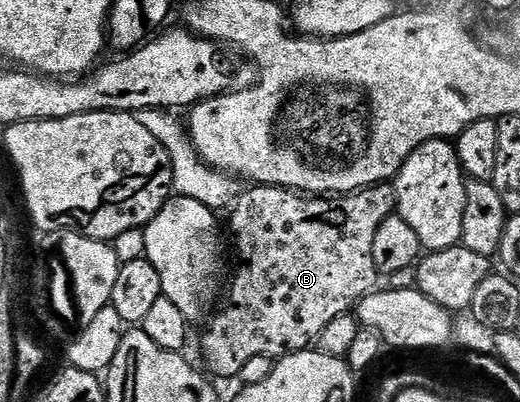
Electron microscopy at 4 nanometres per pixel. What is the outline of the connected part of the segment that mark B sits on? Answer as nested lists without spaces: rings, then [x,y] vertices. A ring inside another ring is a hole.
[[[381,182],[378,186],[369,186],[351,194],[337,196],[307,196],[297,190],[285,190],[283,186],[257,184],[243,189],[228,214],[230,215],[230,234],[234,237],[234,254],[238,257],[238,271],[234,274],[234,291],[230,294],[230,303],[218,315],[215,313],[209,319],[210,327],[202,334],[202,354],[206,357],[207,364],[210,365],[209,373],[215,379],[231,378],[234,380],[244,368],[244,364],[252,360],[252,356],[272,356],[277,360],[283,358],[285,354],[295,354],[301,350],[311,349],[324,332],[324,328],[328,328],[328,324],[336,320],[336,316],[351,313],[358,303],[367,298],[369,294],[373,294],[379,285],[380,275],[376,268],[376,260],[372,260],[372,244],[376,241],[376,232],[380,224],[384,224],[384,220],[388,220],[388,216],[392,216],[397,209],[396,192],[390,182]]]

